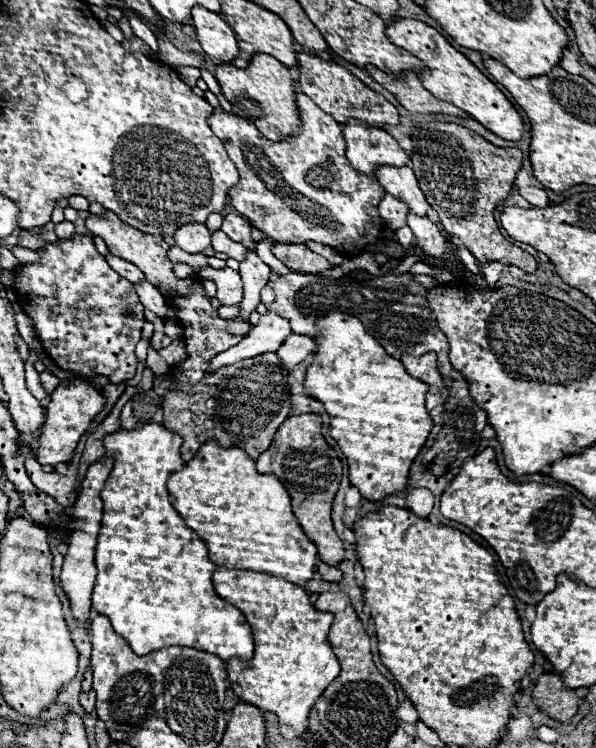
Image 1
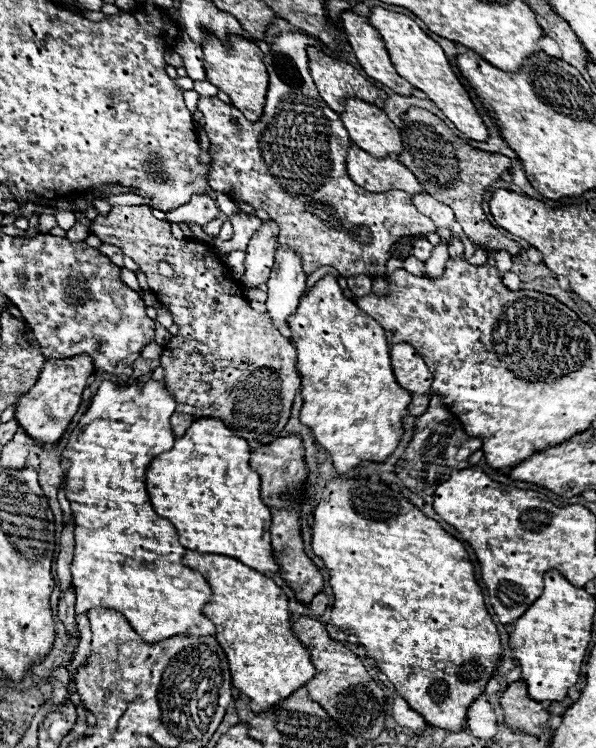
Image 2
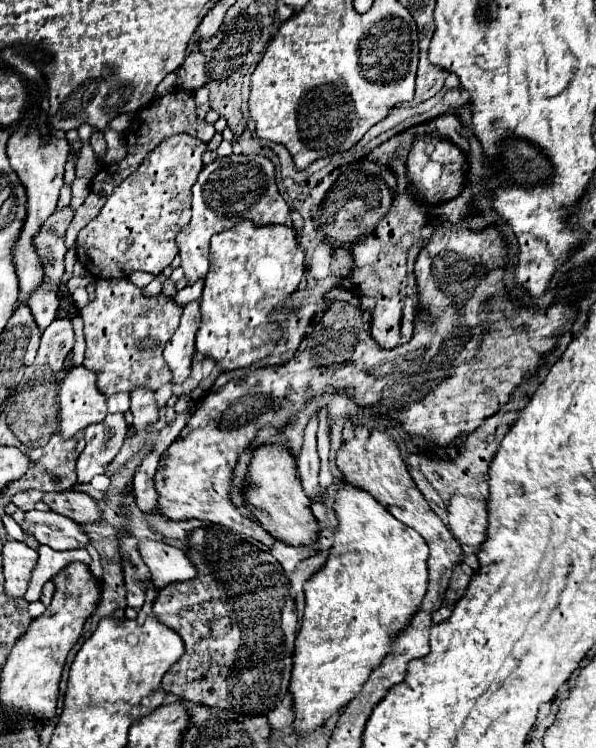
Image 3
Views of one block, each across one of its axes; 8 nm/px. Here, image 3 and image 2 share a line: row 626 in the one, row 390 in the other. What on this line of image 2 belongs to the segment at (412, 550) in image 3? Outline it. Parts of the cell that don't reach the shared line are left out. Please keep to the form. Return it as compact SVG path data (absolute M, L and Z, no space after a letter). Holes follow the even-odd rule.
M334 276L320 278L300 300L298 310L288 318L292 330L292 344L298 350L296 370L302 378L302 398L304 406L300 410L300 422L310 426L316 444L320 444L334 462L340 474L348 474L362 462L384 462L402 438L402 416L410 404L410 394L402 390L390 366L390 348L384 338L384 328L370 316L366 316L352 300L348 300ZM364 316L364 326L358 326Z

